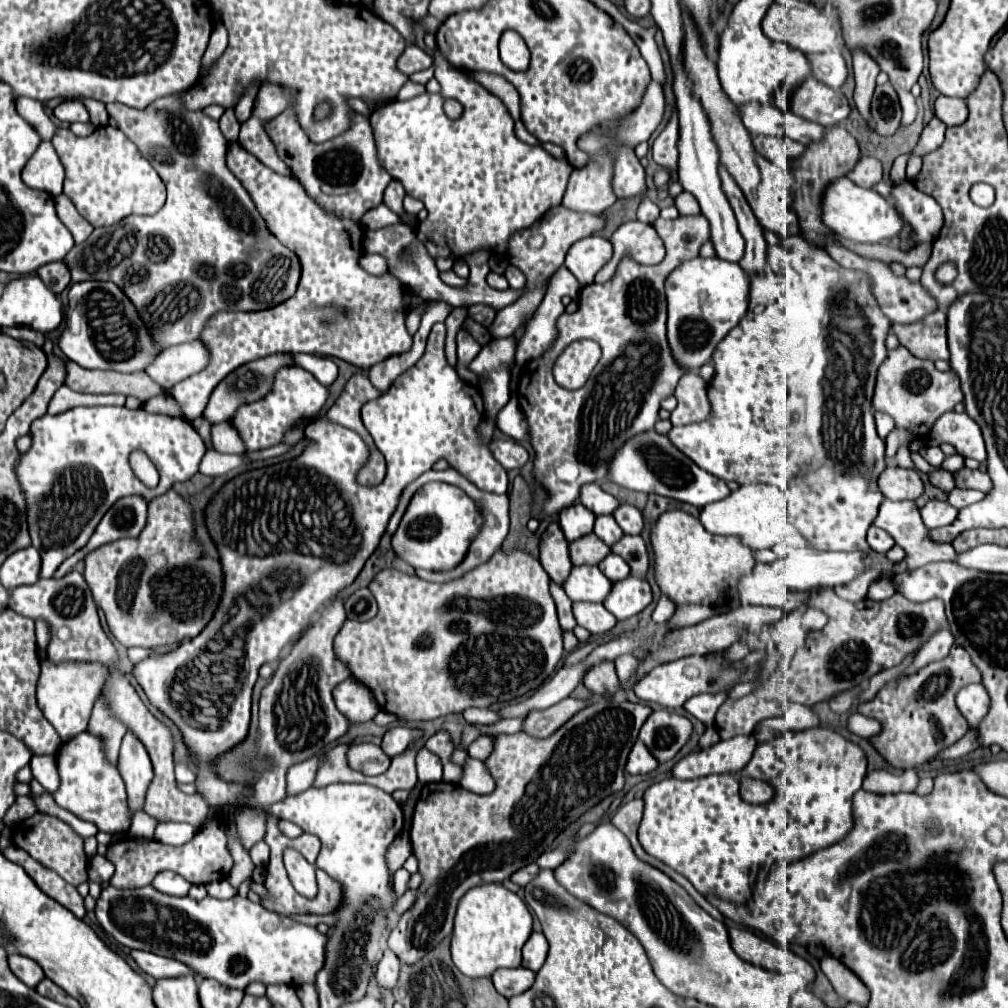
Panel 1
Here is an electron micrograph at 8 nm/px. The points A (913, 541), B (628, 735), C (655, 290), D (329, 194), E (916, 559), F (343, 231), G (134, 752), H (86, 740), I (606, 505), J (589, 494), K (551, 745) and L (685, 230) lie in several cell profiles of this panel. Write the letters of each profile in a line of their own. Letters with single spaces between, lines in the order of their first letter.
A E
B K
C L
D
F
G
H
I J

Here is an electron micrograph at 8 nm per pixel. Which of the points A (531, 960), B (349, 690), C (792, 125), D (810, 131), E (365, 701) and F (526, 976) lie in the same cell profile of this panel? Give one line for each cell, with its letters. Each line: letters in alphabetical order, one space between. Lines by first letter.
A
B E
C D
F

